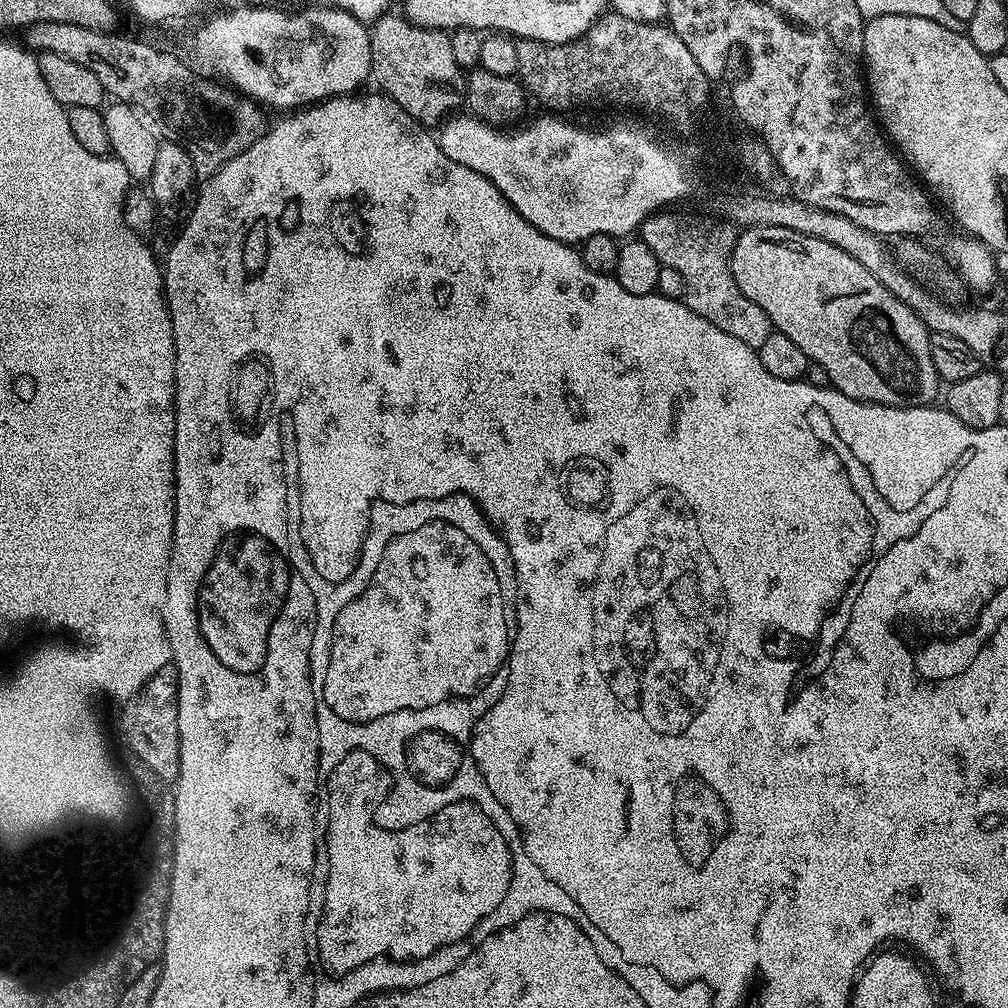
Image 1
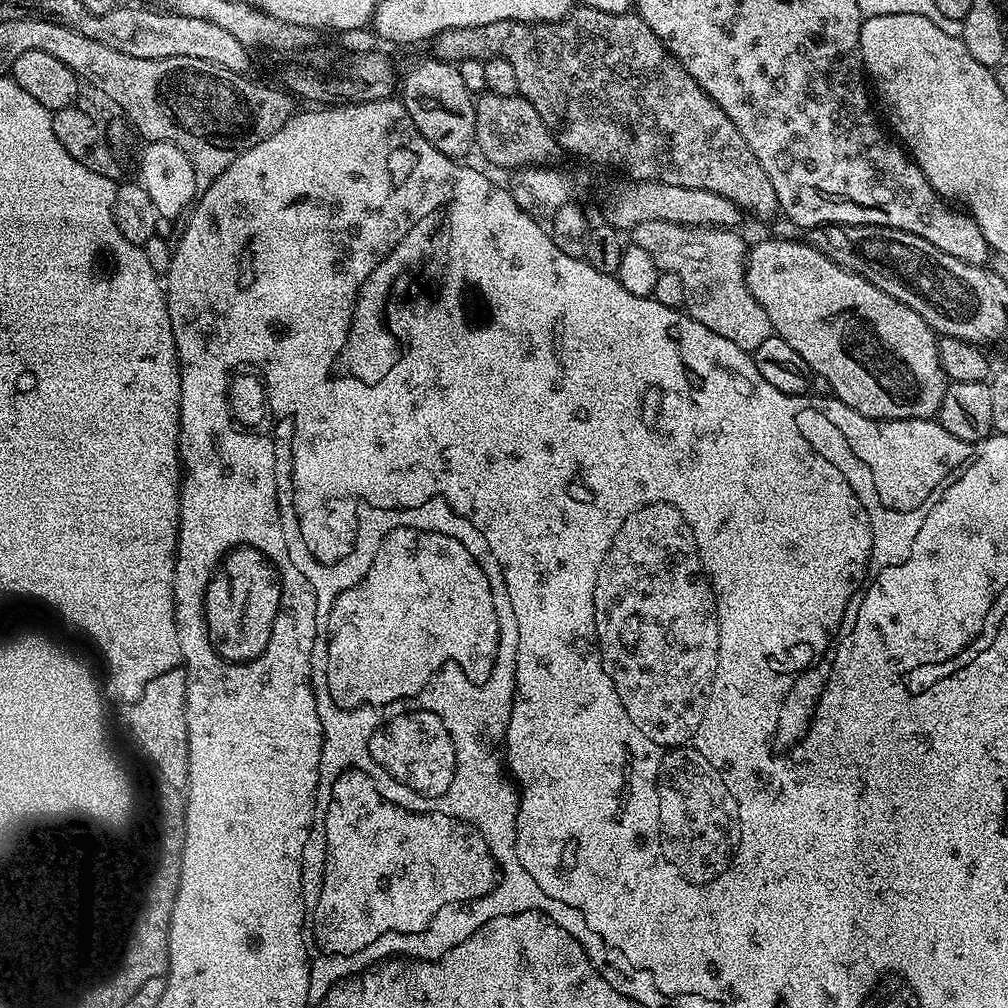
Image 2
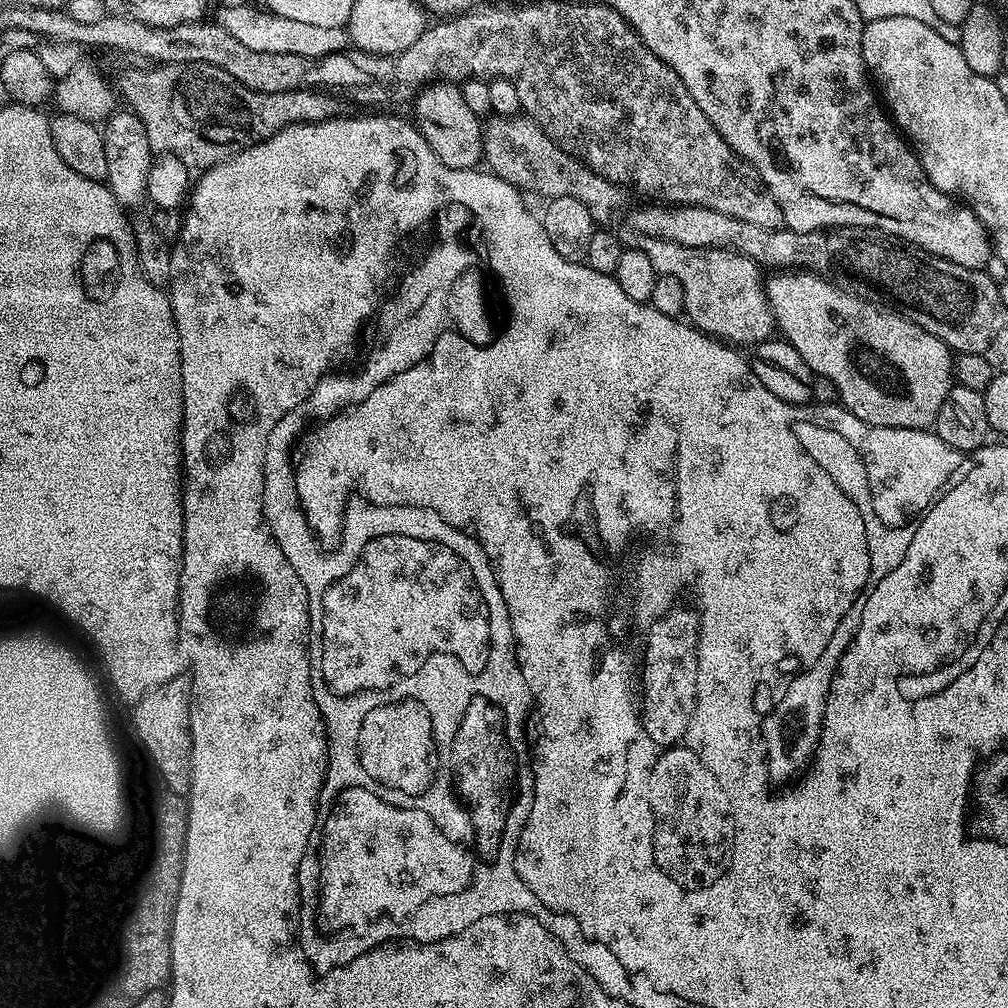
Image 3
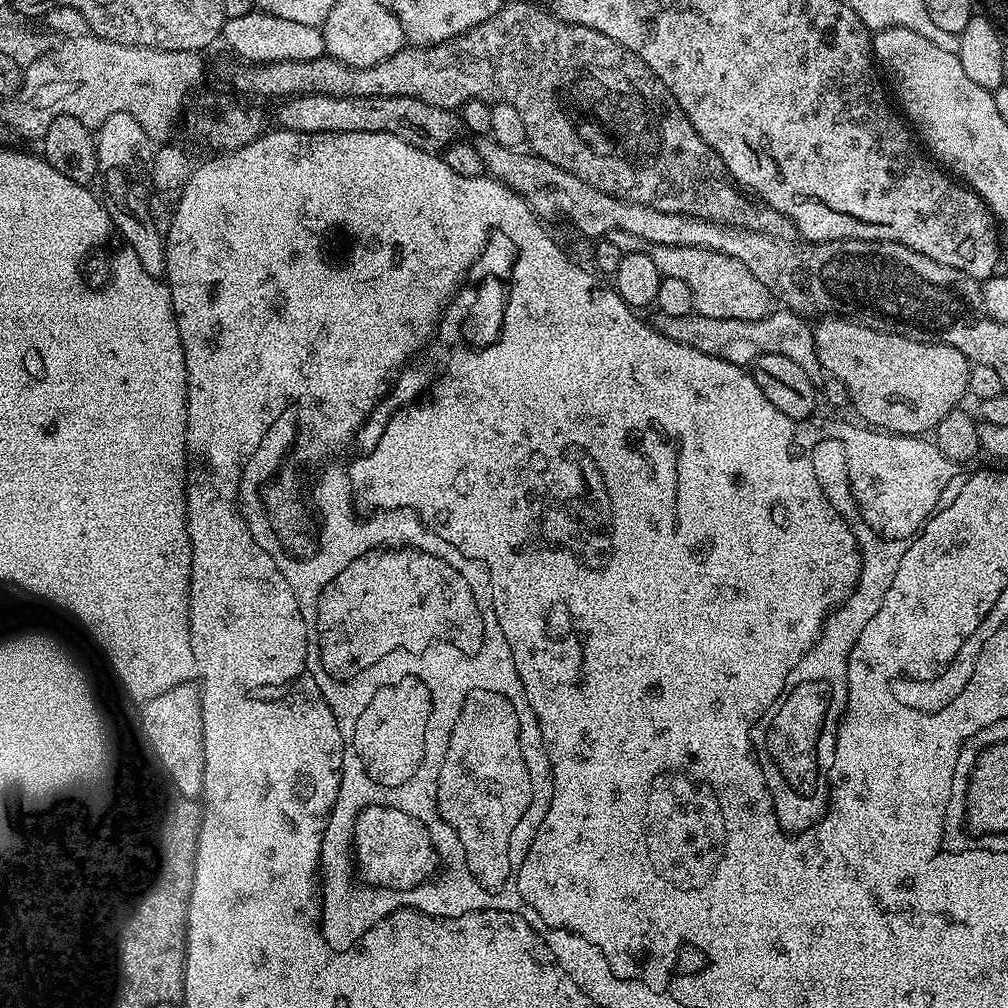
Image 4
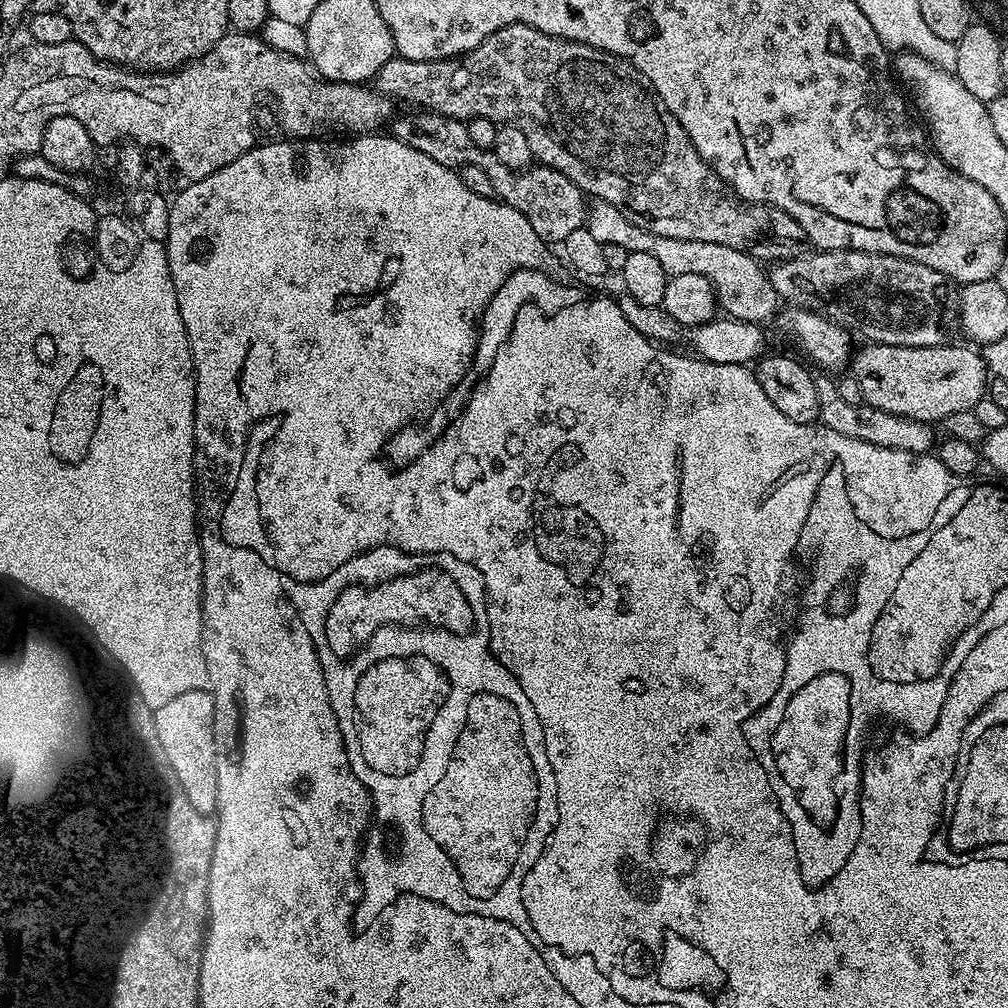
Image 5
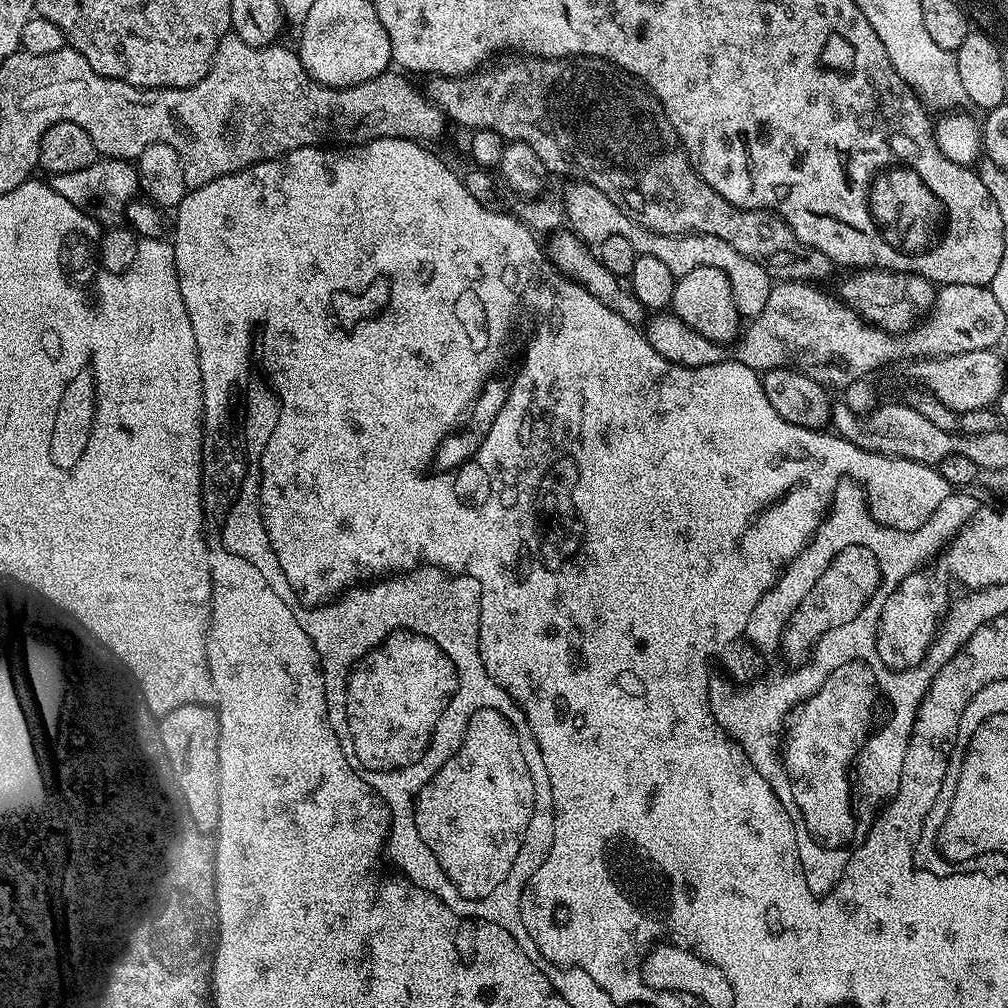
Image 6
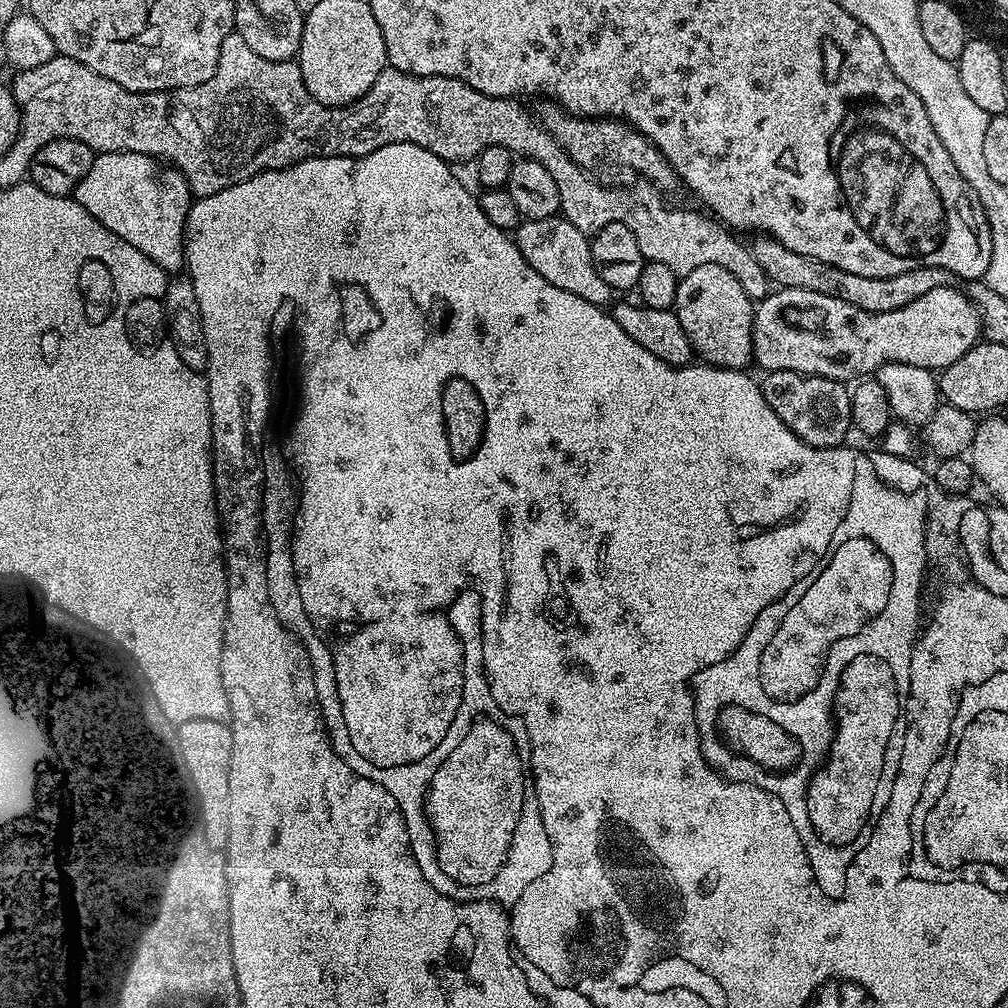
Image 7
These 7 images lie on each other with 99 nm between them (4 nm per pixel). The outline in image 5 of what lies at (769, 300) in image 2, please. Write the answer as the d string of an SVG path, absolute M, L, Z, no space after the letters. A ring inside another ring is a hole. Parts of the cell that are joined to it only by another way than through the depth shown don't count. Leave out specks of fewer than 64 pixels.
M871 342L863 346L865 348L861 352L859 349L853 355L850 372L861 386L863 403L870 407L907 419L943 422L950 414L972 410L978 401L985 399L990 369L975 347L959 348L951 342L933 348Z

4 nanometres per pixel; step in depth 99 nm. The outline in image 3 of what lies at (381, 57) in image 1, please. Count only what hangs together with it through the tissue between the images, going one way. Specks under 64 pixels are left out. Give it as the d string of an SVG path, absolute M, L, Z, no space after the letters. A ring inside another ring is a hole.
M437 82L429 84L415 97L416 117L414 123L424 135L425 142L434 150L434 154L443 164L451 168L470 168L475 169L484 158L484 128L482 127L481 117L470 111L466 106L461 89L452 82Z

